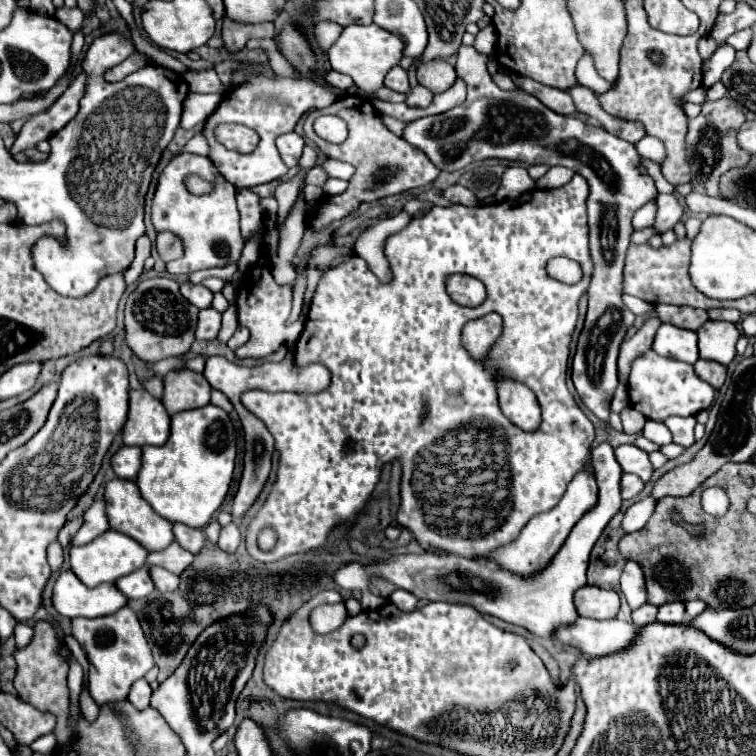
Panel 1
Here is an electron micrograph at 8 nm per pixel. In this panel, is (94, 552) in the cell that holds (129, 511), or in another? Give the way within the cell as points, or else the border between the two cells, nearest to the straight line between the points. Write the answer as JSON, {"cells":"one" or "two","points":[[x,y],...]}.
{"cells":"two","points":[[111,529],[134,538],[149,553]]}

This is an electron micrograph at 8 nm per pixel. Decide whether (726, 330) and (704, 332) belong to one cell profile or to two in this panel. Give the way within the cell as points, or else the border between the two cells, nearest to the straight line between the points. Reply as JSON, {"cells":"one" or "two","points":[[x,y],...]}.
{"cells":"one","points":[[715,343]]}

